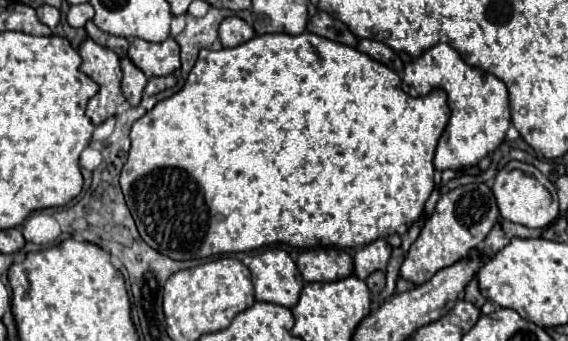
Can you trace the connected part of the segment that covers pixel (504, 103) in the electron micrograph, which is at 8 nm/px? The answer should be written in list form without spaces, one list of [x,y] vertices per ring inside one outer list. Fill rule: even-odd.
[[[439,42],[409,62],[403,70],[401,86],[409,96],[425,96],[433,88],[443,88],[449,96],[453,110],[449,118],[449,130],[443,132],[435,150],[435,168],[457,170],[475,166],[481,158],[491,154],[499,142],[505,140],[505,132],[511,124],[505,84],[493,74],[465,64],[459,52],[449,44]]]

